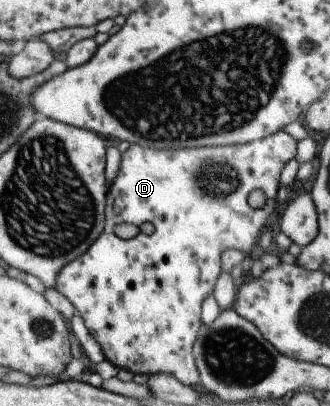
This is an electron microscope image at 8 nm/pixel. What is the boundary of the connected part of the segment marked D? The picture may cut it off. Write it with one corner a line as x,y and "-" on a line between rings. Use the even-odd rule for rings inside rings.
286,130
277,131
265,138
253,141
252,143
242,145
227,145
224,147
215,148
195,148
195,150
157,150
141,145
130,144
126,150
120,153
119,172
106,190
106,203
104,206
104,227
101,234
91,243
91,246
85,253
71,262
64,264
57,271
53,289
57,290
60,295
63,295
70,303
75,313
77,313
84,322
85,328
89,334
93,336
93,340
97,342
101,349
101,354
104,360
109,361
117,368
129,371
131,374
157,374
165,372
169,376
173,376
175,380
190,386
192,389
200,389
198,372
194,365
193,357
191,356
192,342
195,338
196,330
201,324
200,308
201,303
207,293
211,293
215,279
221,272
220,256
224,250
237,249
244,254
255,253
258,236
267,217
270,218
273,210
275,210
276,194
278,187
278,174
282,166
294,158
296,151
296,140
287,134
-
251,190
259,190
265,196
265,204
259,209
251,208
247,203
247,194
-
117,224
133,224
137,226
137,234
128,240
118,238
113,233
113,228

